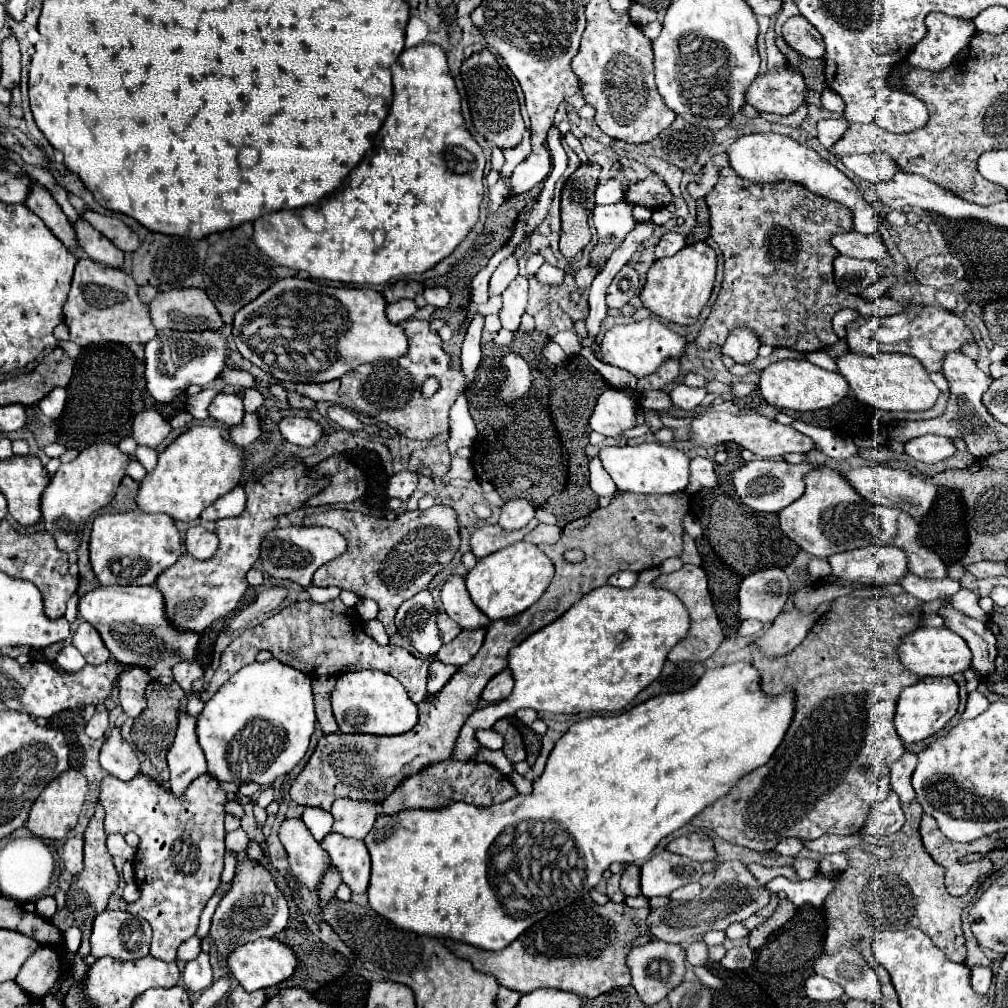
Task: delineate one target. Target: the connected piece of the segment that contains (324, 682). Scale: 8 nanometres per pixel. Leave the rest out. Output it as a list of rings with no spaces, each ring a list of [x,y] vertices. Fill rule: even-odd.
[[[323,676],[323,678],[315,678],[313,680],[315,712],[317,712],[317,720],[321,724],[321,730],[325,734],[339,732],[339,726],[337,726],[333,710],[331,710],[331,692],[333,692],[333,686],[335,686],[335,678],[333,676]]]

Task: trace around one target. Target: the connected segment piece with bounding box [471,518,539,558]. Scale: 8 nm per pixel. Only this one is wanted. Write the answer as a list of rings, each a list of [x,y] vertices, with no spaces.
[[[534,518],[526,527],[517,531],[503,530],[497,524],[485,524],[485,526],[477,528],[475,534],[471,536],[471,550],[477,558],[489,556],[489,554],[493,554],[493,552],[497,552],[509,544],[523,540],[524,536],[531,532],[537,524],[539,521]]]

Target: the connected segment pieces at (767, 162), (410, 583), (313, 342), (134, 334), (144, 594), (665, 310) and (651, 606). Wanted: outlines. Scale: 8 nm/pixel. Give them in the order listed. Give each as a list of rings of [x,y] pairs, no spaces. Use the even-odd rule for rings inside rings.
[[[775,132],[741,136],[727,148],[727,154],[729,154],[731,168],[739,176],[743,176],[747,180],[755,180],[755,182],[769,182],[769,180],[799,182],[799,184],[807,186],[807,190],[813,190],[813,192],[817,192],[817,194],[821,194],[829,200],[837,200],[837,202],[845,204],[847,208],[851,208],[855,232],[873,234],[877,230],[875,208],[863,198],[863,194],[855,186],[855,182],[849,180],[839,168],[829,164],[825,158],[821,158],[813,148],[799,144],[791,136],[783,136],[783,134],[775,134]]]
[[[437,504],[437,506],[427,508],[427,510],[407,510],[391,520],[389,518],[375,518],[375,516],[353,512],[353,510],[327,510],[323,514],[305,516],[303,524],[305,526],[333,528],[339,534],[343,534],[349,542],[349,548],[345,554],[341,554],[341,558],[337,558],[335,562],[329,562],[327,566],[321,566],[313,574],[313,584],[315,586],[337,586],[341,590],[355,592],[359,598],[375,600],[379,606],[377,620],[383,622],[389,636],[393,636],[397,632],[395,622],[393,622],[397,608],[405,600],[413,598],[417,592],[425,590],[429,586],[429,582],[435,578],[435,574],[439,574],[445,566],[449,566],[449,562],[453,560],[453,556],[457,554],[459,544],[461,544],[457,512],[451,506],[443,506],[443,504]]]
[[[285,278],[235,314],[233,338],[243,358],[281,382],[331,382],[361,364],[407,354],[405,330],[389,322],[385,308],[383,294],[371,288],[329,288]]]
[[[91,258],[79,260],[69,292],[69,300],[63,308],[65,324],[69,326],[69,340],[87,346],[91,342],[123,342],[123,344],[147,344],[155,334],[155,326],[149,318],[149,308],[137,298],[137,284],[129,274],[117,268],[103,266]]]
[[[99,586],[79,600],[79,614],[95,626],[111,656],[127,666],[141,666],[151,680],[163,686],[175,682],[171,668],[179,662],[193,662],[199,634],[179,630],[165,616],[165,598],[157,586]]]
[[[693,242],[683,250],[679,250],[677,254],[653,262],[653,266],[647,272],[647,282],[641,290],[641,302],[653,314],[669,322],[691,326],[697,322],[703,306],[711,296],[715,282],[715,268],[717,268],[715,250],[707,242]]]
[[[655,568],[644,570],[639,574],[637,584],[633,588],[615,588],[615,586],[595,588],[591,594],[583,596],[583,600],[571,606],[567,614],[557,618],[551,626],[541,628],[539,632],[531,634],[525,642],[521,642],[515,650],[511,650],[509,668],[515,678],[515,688],[511,696],[501,700],[499,704],[491,704],[491,706],[489,704],[476,710],[467,719],[455,742],[451,758],[473,760],[479,752],[479,744],[473,742],[473,732],[477,728],[491,728],[499,718],[513,716],[519,708],[533,708],[537,712],[547,712],[547,714],[623,710],[643,688],[647,688],[661,674],[667,654],[675,644],[679,644],[687,636],[691,628],[689,614],[683,602],[673,592],[653,586],[653,578],[660,574],[660,570]]]

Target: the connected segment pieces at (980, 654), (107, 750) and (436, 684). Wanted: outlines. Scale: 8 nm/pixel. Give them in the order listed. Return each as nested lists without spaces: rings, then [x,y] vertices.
[[[951,604],[943,606],[939,614],[945,616],[947,628],[957,632],[971,646],[971,652],[973,652],[971,668],[977,672],[979,682],[983,682],[985,676],[995,672],[995,656],[997,656],[995,634],[989,630],[987,624],[973,620],[969,616],[963,616]]]
[[[113,728],[111,736],[107,738],[107,742],[101,748],[101,766],[121,778],[121,780],[131,780],[139,774],[139,758],[135,754],[135,750],[131,748],[131,744],[127,744],[119,730]]]
[[[433,662],[429,666],[429,682],[427,682],[427,692],[429,694],[437,694],[449,680],[451,676],[457,672],[455,666],[449,666],[449,664],[443,664],[443,662]]]

